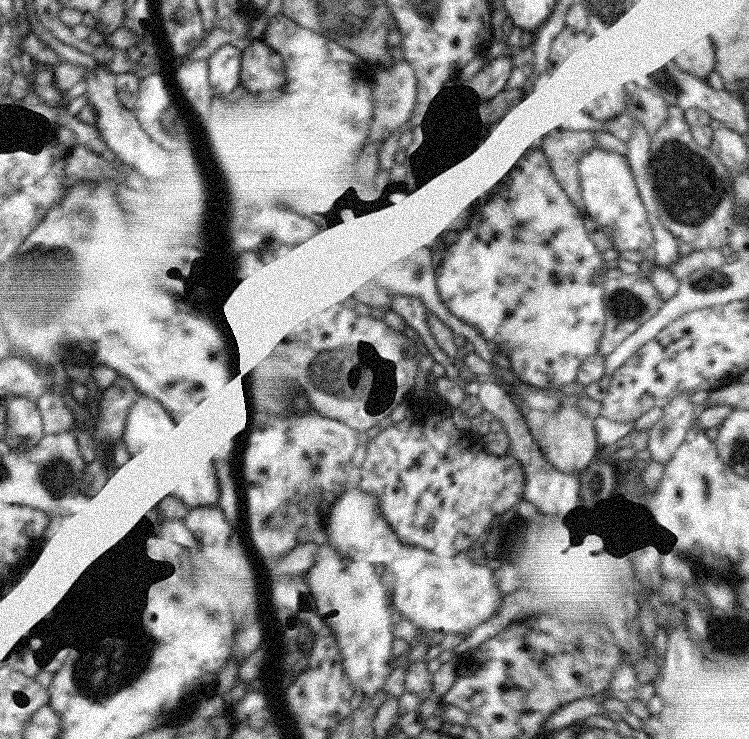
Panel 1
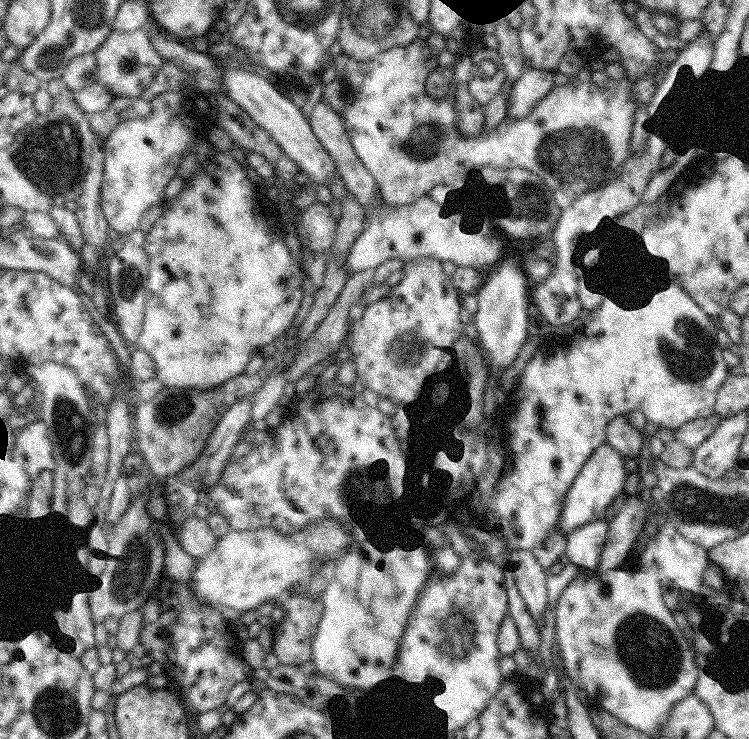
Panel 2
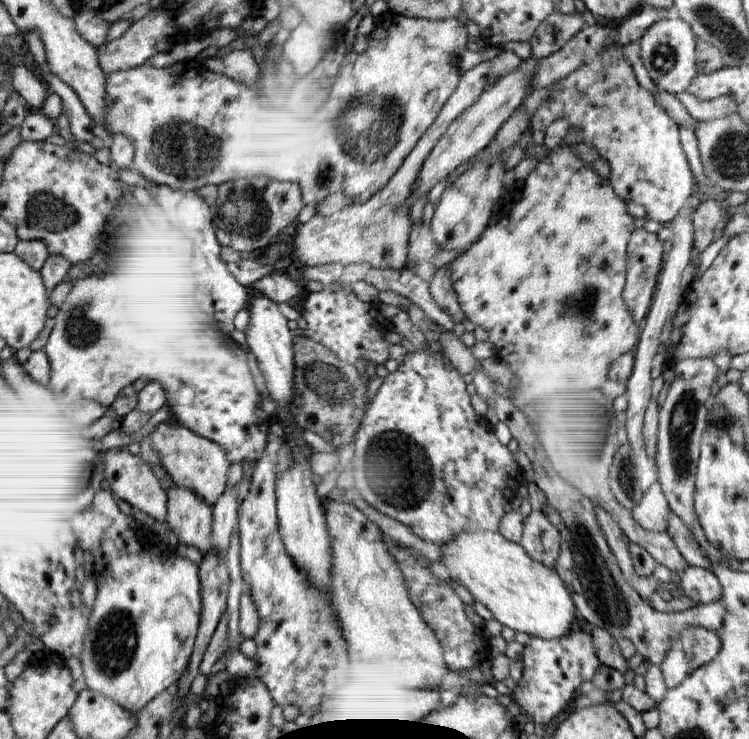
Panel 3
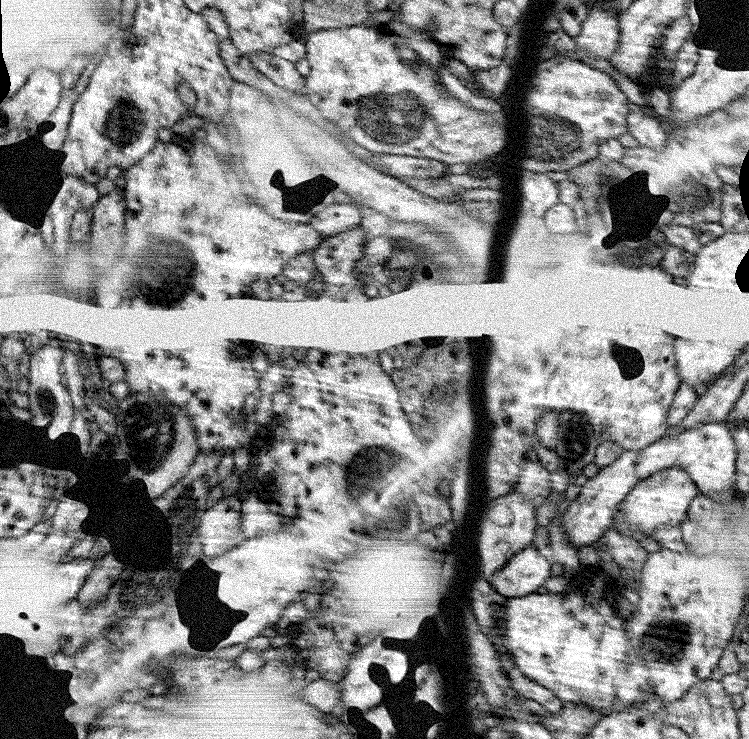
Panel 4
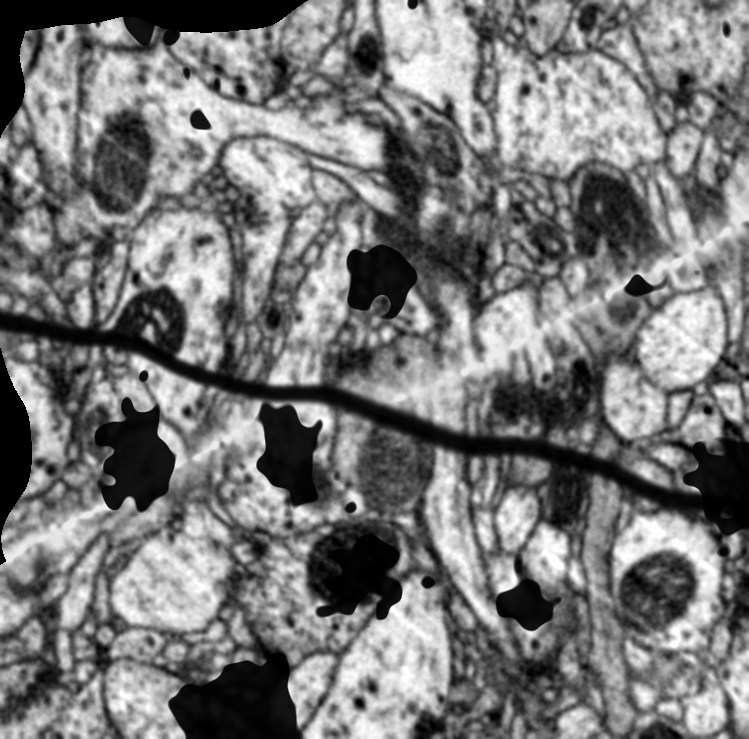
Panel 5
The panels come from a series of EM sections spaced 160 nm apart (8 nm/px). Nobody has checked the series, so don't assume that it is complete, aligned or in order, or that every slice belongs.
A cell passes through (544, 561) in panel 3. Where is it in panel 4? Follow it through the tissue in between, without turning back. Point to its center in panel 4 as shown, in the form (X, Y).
(219, 525)

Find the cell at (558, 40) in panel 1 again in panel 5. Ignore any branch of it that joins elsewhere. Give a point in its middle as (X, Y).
(49, 95)

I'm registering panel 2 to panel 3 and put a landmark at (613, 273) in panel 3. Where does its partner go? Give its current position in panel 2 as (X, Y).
(152, 284)

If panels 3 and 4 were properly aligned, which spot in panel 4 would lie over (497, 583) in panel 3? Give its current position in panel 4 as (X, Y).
(279, 591)

